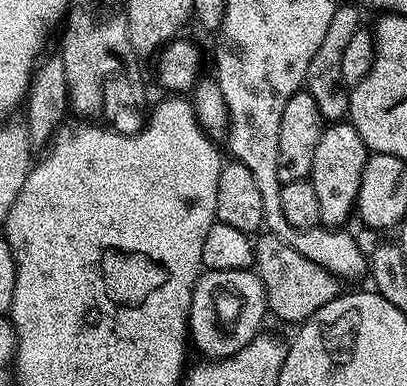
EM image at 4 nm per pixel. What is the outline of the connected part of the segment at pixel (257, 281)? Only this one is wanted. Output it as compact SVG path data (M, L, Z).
M251 269L203 271L202 277L192 292L190 315L190 338L208 360L228 358L234 352L246 348L250 340L261 333L266 318L264 285L259 274Z

